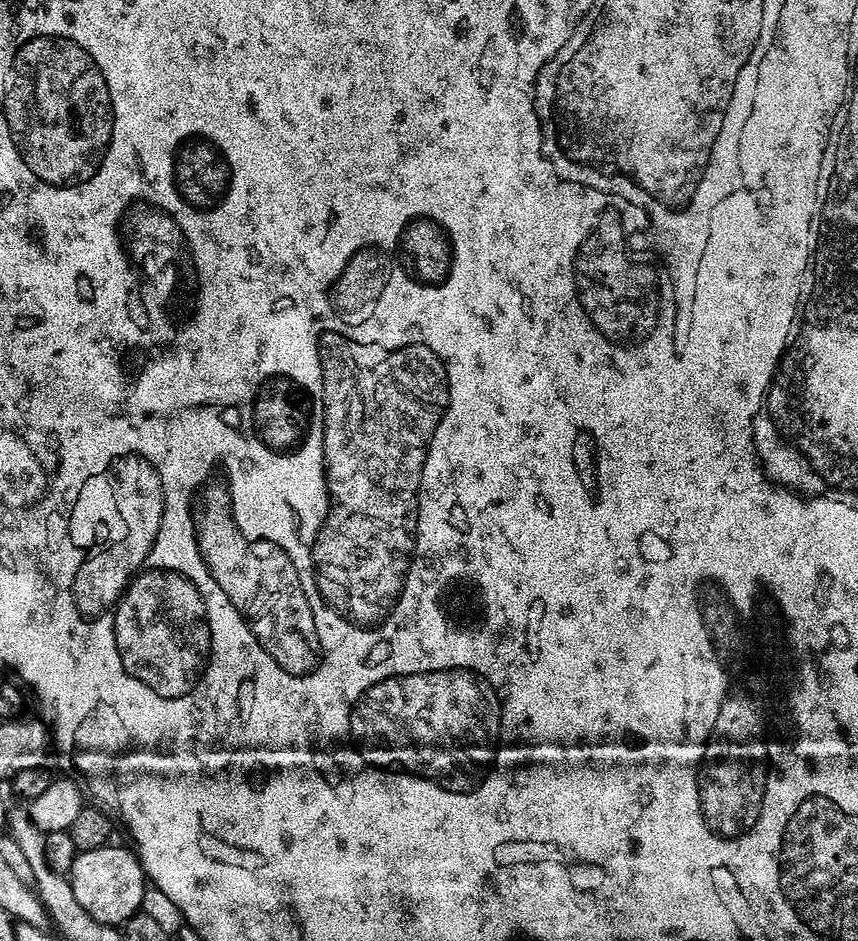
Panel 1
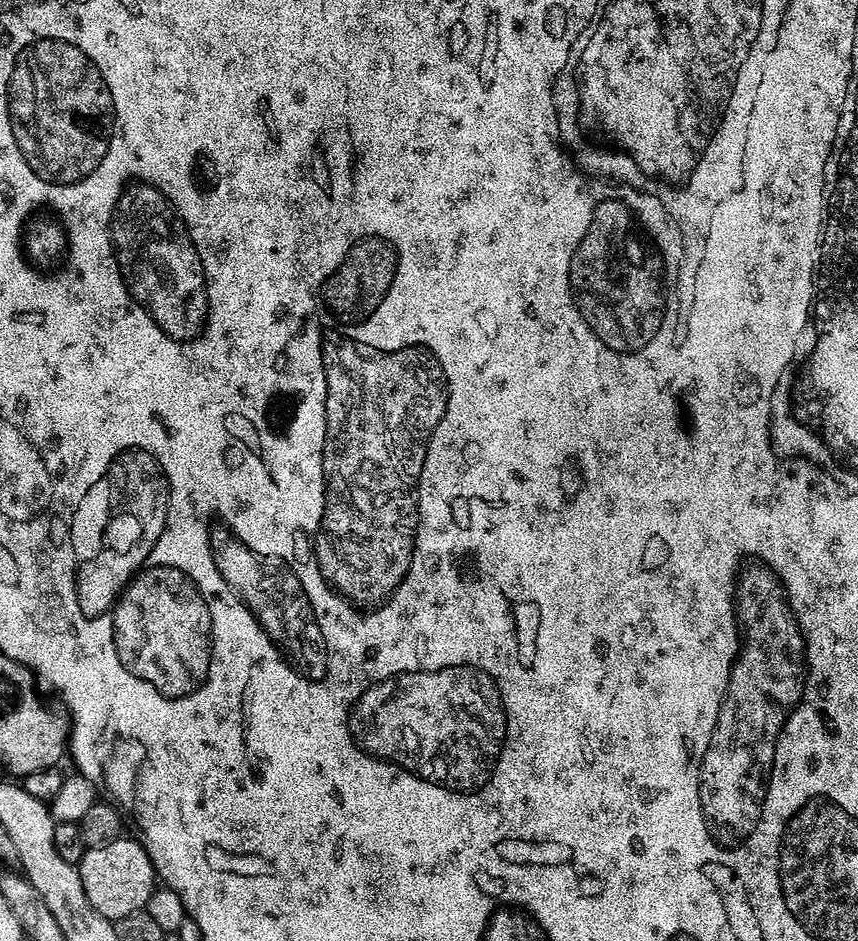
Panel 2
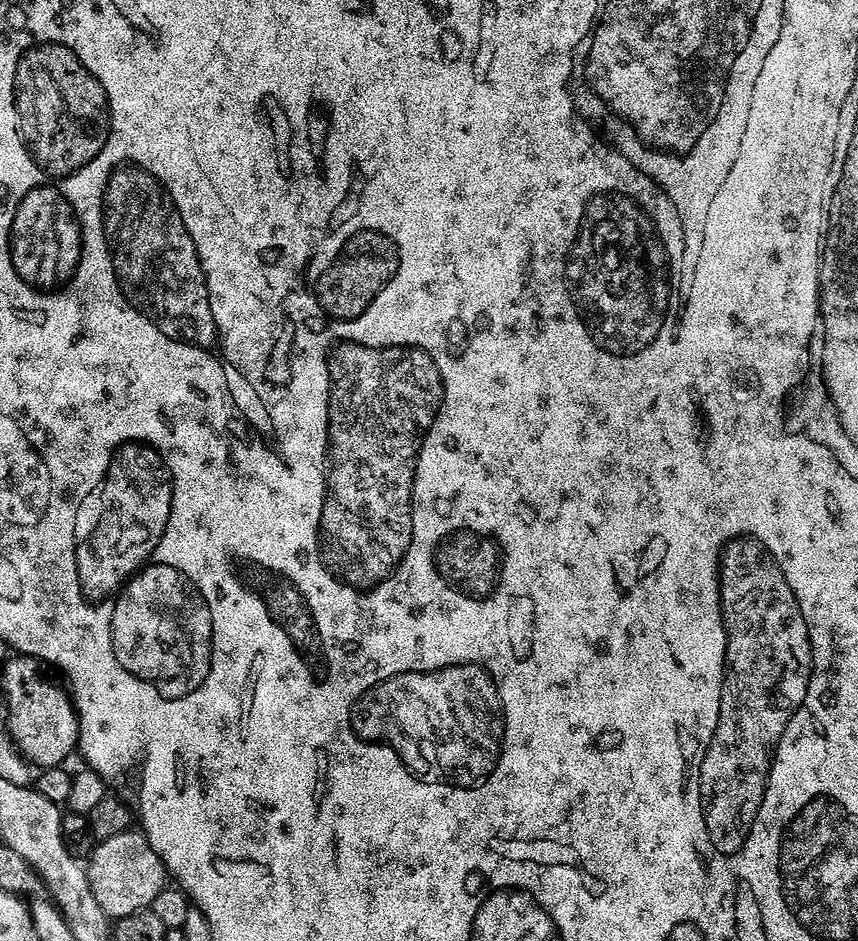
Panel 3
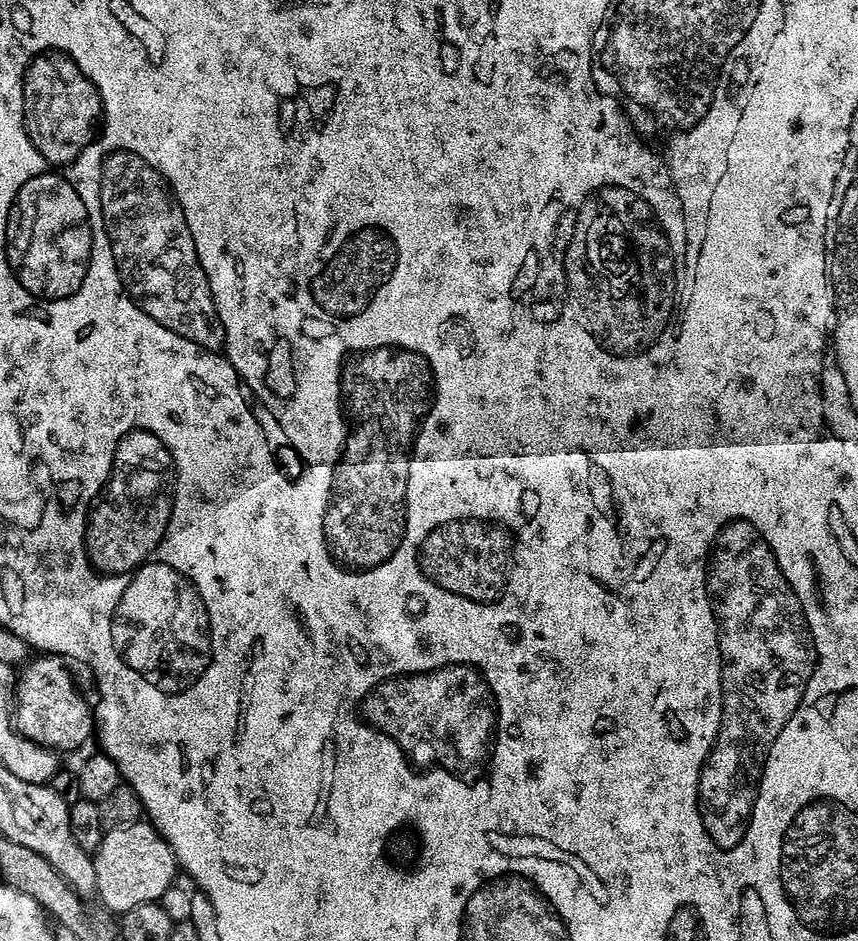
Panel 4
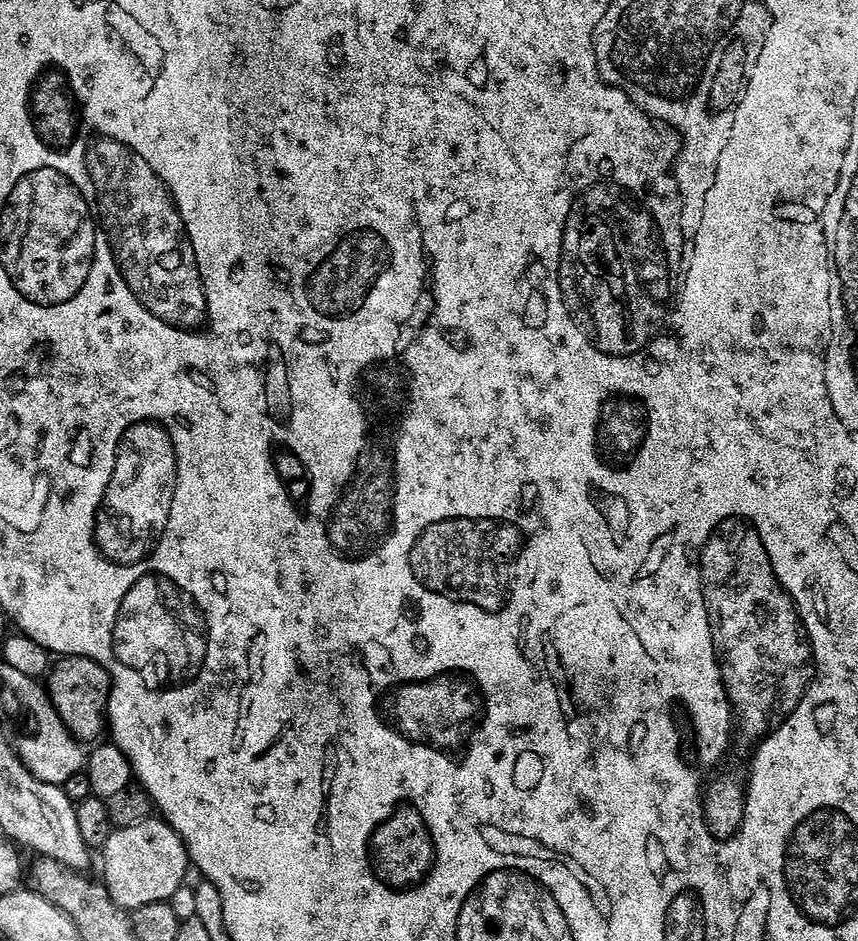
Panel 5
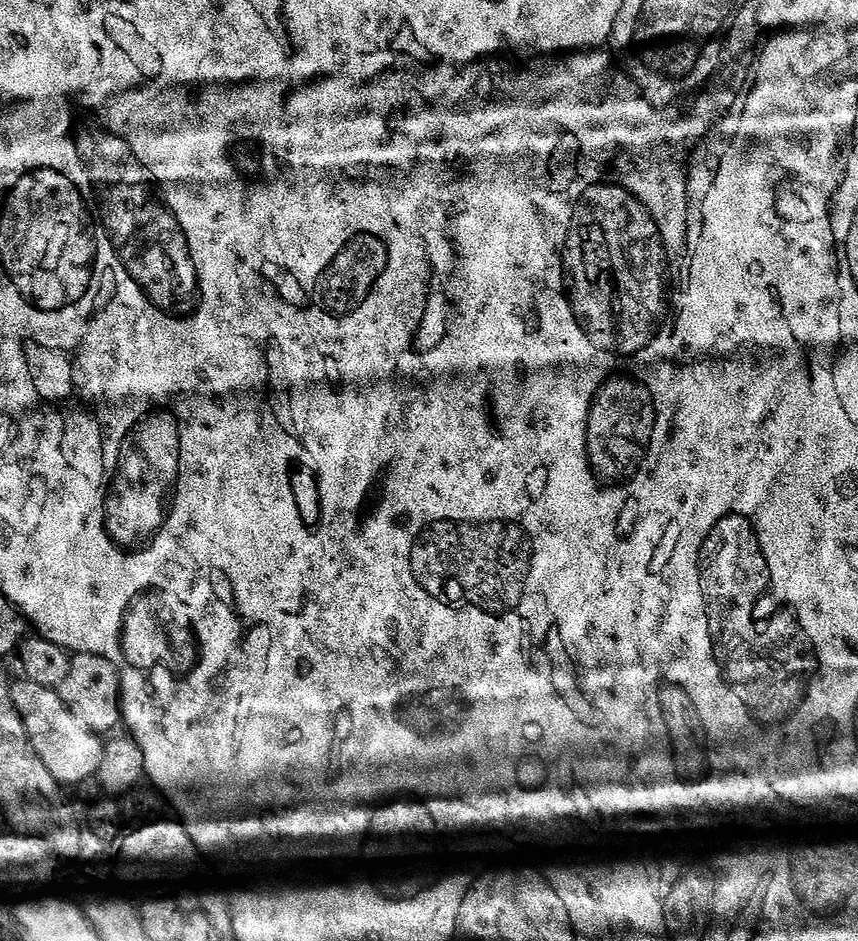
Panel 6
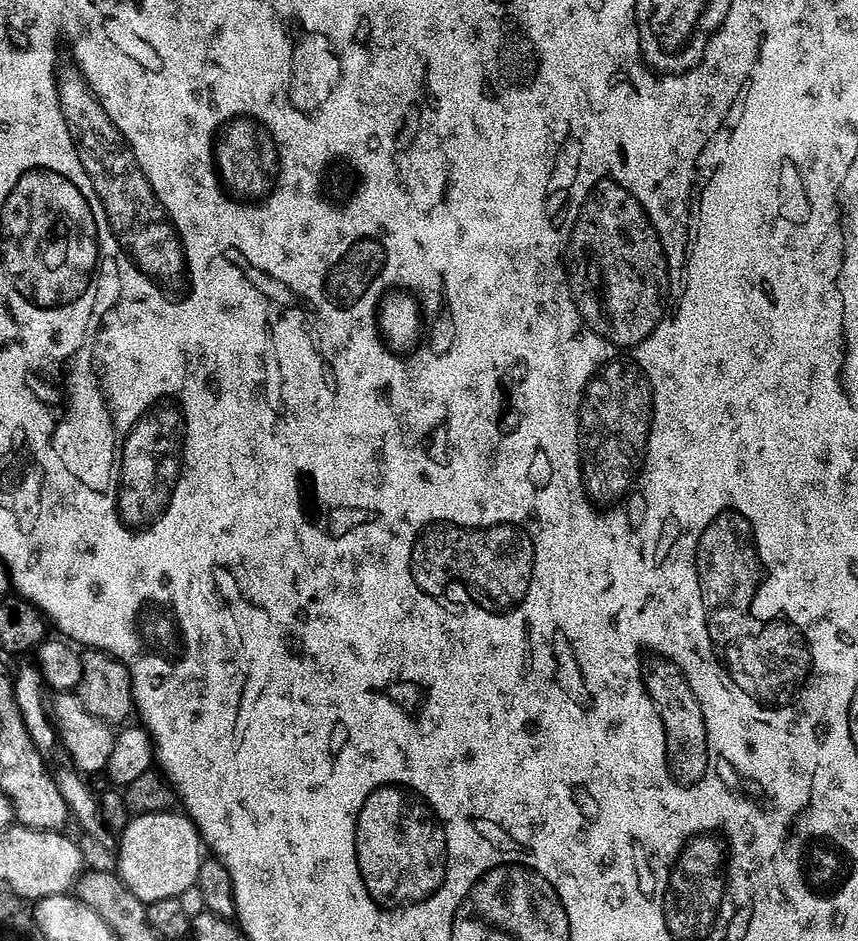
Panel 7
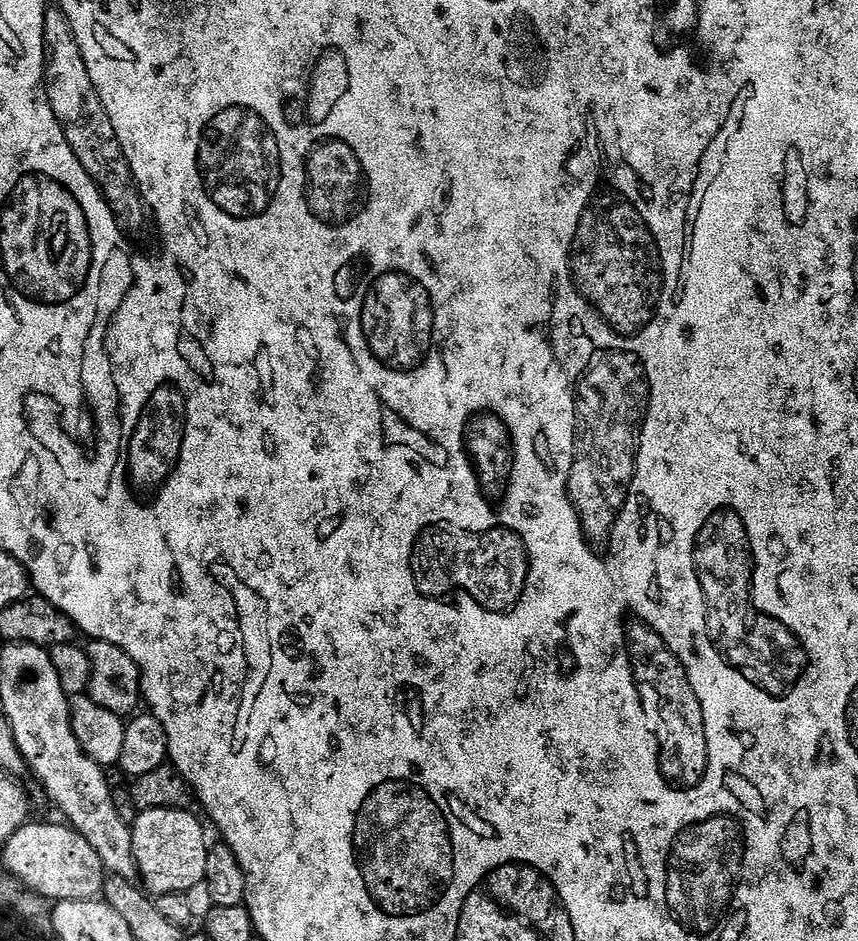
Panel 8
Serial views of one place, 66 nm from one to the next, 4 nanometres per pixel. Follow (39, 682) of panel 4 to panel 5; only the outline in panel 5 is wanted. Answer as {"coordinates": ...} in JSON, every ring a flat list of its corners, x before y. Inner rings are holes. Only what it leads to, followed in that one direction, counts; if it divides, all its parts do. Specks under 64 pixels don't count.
{"coordinates":[[81,656,57,659,46,677,46,692,51,697,52,705,62,718,62,722,81,745,95,745,103,732,105,735,108,699,112,693,112,679,105,668,98,666,90,658]]}

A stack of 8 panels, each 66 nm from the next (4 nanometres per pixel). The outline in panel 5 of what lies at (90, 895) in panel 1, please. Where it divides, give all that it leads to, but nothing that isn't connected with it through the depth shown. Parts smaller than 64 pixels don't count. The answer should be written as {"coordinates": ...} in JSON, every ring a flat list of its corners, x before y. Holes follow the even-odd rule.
{"coordinates":[[153,818,142,822,138,826,129,828,118,828,111,833,113,836,104,844,104,876,102,883,119,908,135,910,142,906,151,904,162,904,168,902,176,890,186,884,188,880,188,868,190,872,190,861,188,851,175,830,163,819]]}

